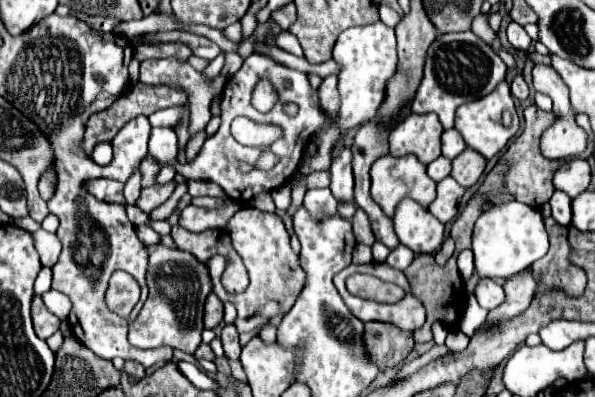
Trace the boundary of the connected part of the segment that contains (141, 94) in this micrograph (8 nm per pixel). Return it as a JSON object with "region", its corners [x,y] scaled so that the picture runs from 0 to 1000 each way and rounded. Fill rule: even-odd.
{"region":[[[229,207],[229,212],[222,212],[222,217],[215,222],[215,232],[205,237],[185,272],[178,272],[178,277],[171,277],[171,282],[161,282],[161,287],[155,287],[155,292],[148,297],[148,307],[145,307],[145,332],[141,332],[141,348],[138,348],[134,373],[141,378],[145,393],[155,393],[155,378],[158,378],[161,363],[168,363],[168,358],[188,358],[188,348],[198,338],[198,327],[202,327],[212,307],[218,307],[222,297],[229,297],[229,292],[235,292],[235,287],[252,292],[252,287],[262,282],[262,277],[309,262],[313,247],[316,247],[316,237],[313,237],[309,227],[303,227],[303,222],[296,222],[296,217],[245,217],[245,212]]]}

